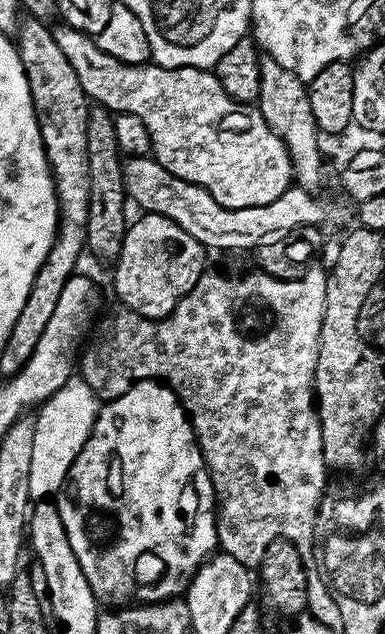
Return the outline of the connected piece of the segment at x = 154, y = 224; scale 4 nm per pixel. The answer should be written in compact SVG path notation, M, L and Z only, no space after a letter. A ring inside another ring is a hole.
M160 215L138 216L140 219L128 226L119 258L114 260L115 295L128 311L136 311L146 319L164 319L172 309L197 285L205 273L205 249L197 237L189 237L181 225Z

